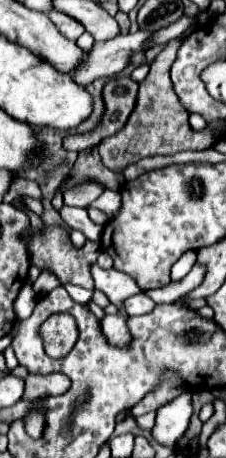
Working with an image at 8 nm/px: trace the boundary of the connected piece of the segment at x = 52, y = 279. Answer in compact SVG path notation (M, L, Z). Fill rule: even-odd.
M43 271L43 273L39 275L39 279L33 283L33 289L35 289L37 295L43 295L43 293L49 293L51 289L55 289L55 287L59 287L59 285L61 285L59 279L57 279L51 271Z

